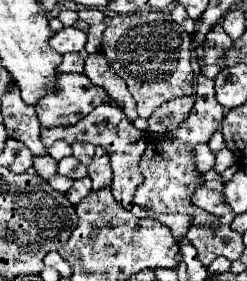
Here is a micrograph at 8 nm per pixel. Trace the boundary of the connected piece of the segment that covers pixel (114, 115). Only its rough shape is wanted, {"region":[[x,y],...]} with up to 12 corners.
{"region":[[103,104],[75,126],[41,128],[55,140],[107,150],[113,196],[131,210],[149,134]]}

